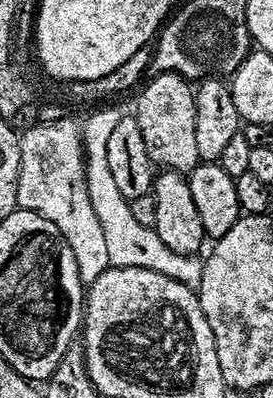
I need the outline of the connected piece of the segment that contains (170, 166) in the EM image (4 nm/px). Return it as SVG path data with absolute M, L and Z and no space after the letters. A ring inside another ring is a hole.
M158 74L149 79L150 83L138 94L138 103L132 110L132 117L140 124L140 136L144 136L144 148L148 148L148 156L155 167L162 170L174 170L186 176L192 168L199 164L196 152L196 108L194 104L195 87L178 74Z

